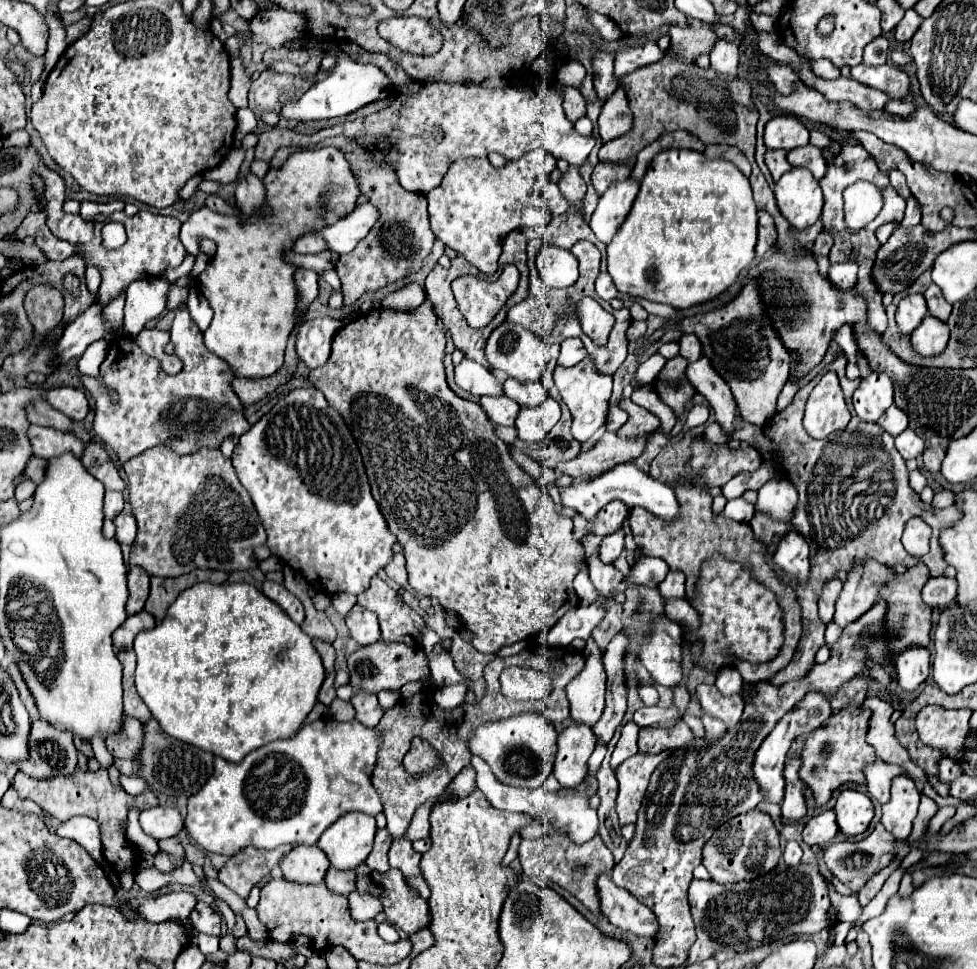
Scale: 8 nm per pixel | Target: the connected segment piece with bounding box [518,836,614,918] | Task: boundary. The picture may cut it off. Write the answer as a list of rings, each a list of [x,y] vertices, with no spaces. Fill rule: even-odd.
[[[544,836],[544,838],[534,838],[534,840],[522,840],[520,846],[518,846],[518,860],[520,860],[520,864],[522,864],[522,876],[526,874],[526,876],[536,876],[536,878],[546,878],[546,880],[556,882],[560,888],[564,888],[564,890],[568,890],[572,896],[576,896],[592,914],[596,914],[596,916],[602,918],[602,914],[598,914],[598,898],[594,898],[594,878],[596,878],[600,872],[612,872],[614,860],[612,860],[612,852],[604,846],[604,842],[602,842],[600,836],[592,838],[590,842],[586,842],[586,844],[582,844],[582,846],[574,846],[572,842],[566,842],[566,838],[562,838],[562,836]],[[576,866],[582,866],[582,868],[586,870],[584,878],[580,878],[580,880],[574,878],[574,868],[576,868]]]

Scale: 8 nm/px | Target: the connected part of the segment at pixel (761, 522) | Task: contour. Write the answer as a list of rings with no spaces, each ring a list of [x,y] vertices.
[[[836,358],[830,366],[825,366],[822,373],[816,376],[812,381],[798,390],[798,394],[794,396],[794,400],[782,410],[778,412],[776,416],[772,416],[766,424],[764,424],[764,434],[766,438],[772,440],[774,444],[774,450],[776,454],[780,456],[782,460],[782,470],[786,474],[786,478],[794,484],[794,488],[798,490],[798,504],[794,508],[794,516],[784,524],[782,520],[770,520],[766,514],[758,514],[750,520],[750,526],[754,532],[755,538],[766,544],[767,551],[765,557],[768,558],[768,562],[771,560],[772,553],[775,552],[779,539],[784,536],[784,532],[788,528],[792,528],[794,532],[802,534],[804,540],[808,542],[810,546],[810,562],[812,562],[812,570],[810,570],[810,578],[804,586],[798,586],[798,602],[802,606],[802,624],[804,624],[804,632],[802,632],[802,638],[800,638],[800,644],[798,644],[798,650],[794,654],[794,658],[790,660],[790,664],[780,670],[780,674],[774,676],[774,684],[784,684],[788,680],[794,680],[794,678],[802,678],[802,674],[806,674],[806,670],[810,670],[810,666],[814,664],[814,656],[816,652],[826,644],[824,642],[824,622],[818,618],[818,596],[820,596],[820,590],[822,586],[826,584],[826,580],[830,580],[832,576],[836,576],[836,572],[842,568],[842,570],[850,570],[850,564],[854,562],[862,562],[862,558],[874,558],[878,560],[880,564],[894,564],[894,562],[900,562],[904,564],[906,568],[912,568],[918,564],[920,558],[912,558],[906,554],[900,538],[902,538],[902,532],[904,532],[904,526],[910,518],[918,516],[922,520],[926,520],[926,524],[932,528],[932,536],[930,536],[930,552],[920,560],[926,564],[928,572],[930,572],[930,578],[934,576],[942,576],[942,572],[946,570],[946,562],[942,562],[942,550],[940,550],[940,542],[938,542],[938,534],[940,534],[940,528],[942,526],[952,526],[956,520],[958,520],[958,508],[956,506],[950,506],[950,508],[944,508],[944,510],[934,510],[930,508],[930,504],[924,504],[918,494],[910,488],[908,484],[908,470],[906,470],[906,462],[900,458],[898,450],[894,448],[894,438],[886,432],[882,432],[882,428],[878,424],[868,424],[864,420],[860,420],[856,414],[852,414],[852,420],[850,424],[844,428],[844,430],[838,430],[834,434],[830,434],[826,440],[814,440],[806,434],[804,426],[802,426],[802,414],[804,414],[804,404],[810,395],[810,392],[819,382],[819,378],[822,377],[828,370],[836,372],[840,384],[842,384],[842,390],[844,390],[844,396],[848,400],[848,406],[852,406],[850,402],[850,394],[858,388],[860,384],[860,378],[858,380],[848,380],[846,374],[844,374],[844,368],[846,368],[846,358]]]

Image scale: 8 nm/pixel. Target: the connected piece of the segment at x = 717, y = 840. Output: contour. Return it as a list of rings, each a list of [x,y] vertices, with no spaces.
[[[750,810],[742,816],[734,816],[714,832],[710,842],[704,846],[702,864],[706,866],[714,882],[728,884],[740,880],[754,880],[774,870],[780,856],[782,856],[780,836],[770,814],[760,810]]]

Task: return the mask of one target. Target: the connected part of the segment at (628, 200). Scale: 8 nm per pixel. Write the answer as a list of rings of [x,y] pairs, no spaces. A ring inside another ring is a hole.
[[[628,176],[626,180],[612,182],[612,186],[608,186],[608,190],[600,196],[600,202],[590,220],[590,228],[600,242],[608,244],[614,238],[618,226],[624,222],[634,204],[638,190],[640,182]]]

